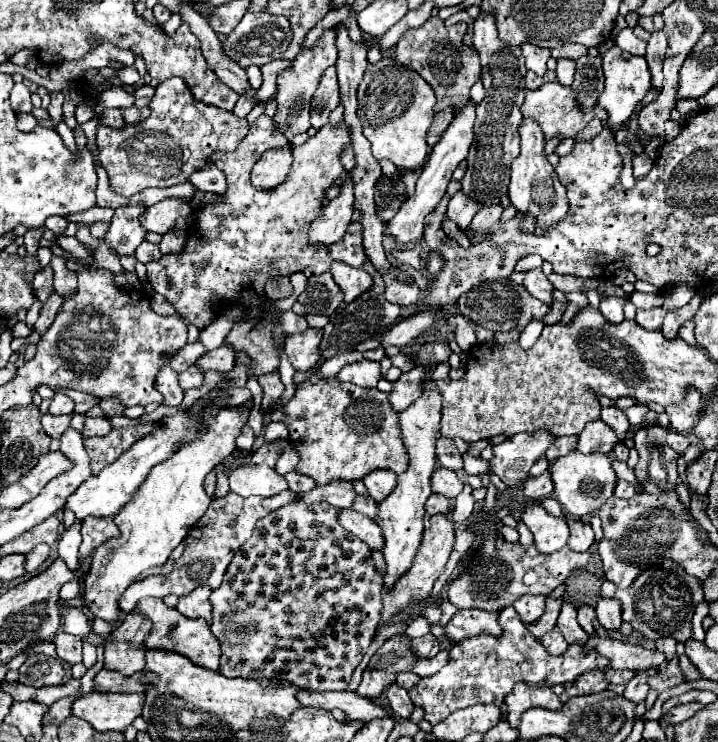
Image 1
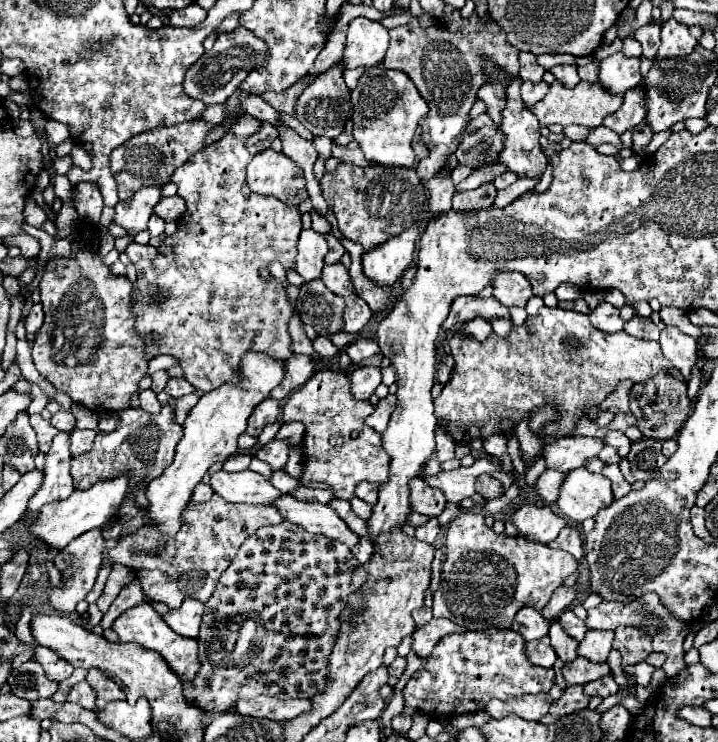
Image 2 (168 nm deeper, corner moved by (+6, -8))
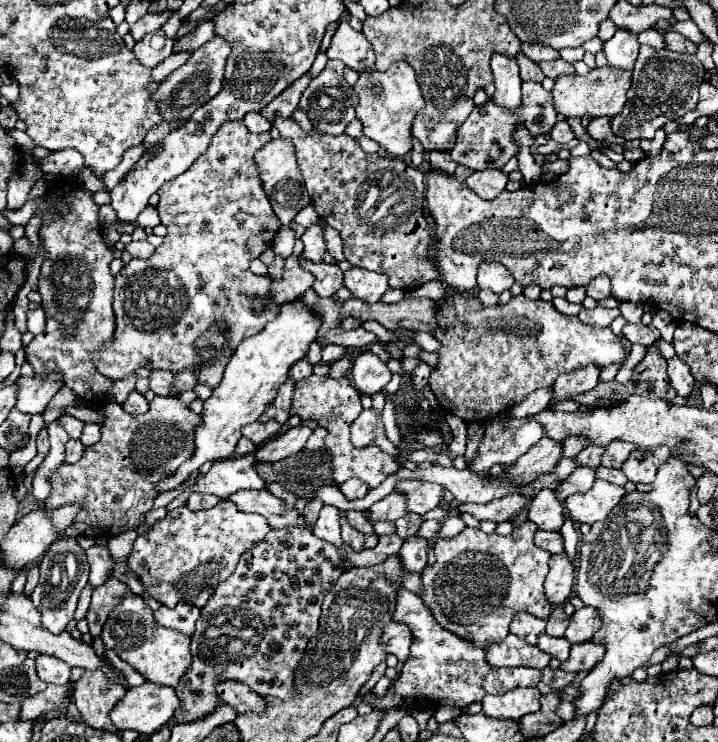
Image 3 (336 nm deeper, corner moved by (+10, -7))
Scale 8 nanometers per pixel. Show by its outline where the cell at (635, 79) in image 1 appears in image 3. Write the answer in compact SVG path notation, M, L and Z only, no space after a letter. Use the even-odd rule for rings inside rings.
M618 29L616 35L604 43L604 49L608 65L624 69L624 71L632 71L634 69L634 61L638 57L638 41L636 35Z

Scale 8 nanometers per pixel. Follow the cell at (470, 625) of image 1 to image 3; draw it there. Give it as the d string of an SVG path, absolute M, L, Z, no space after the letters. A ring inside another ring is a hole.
M394 621L388 623L384 627L382 643L386 645L386 651L396 655L400 661L406 661L410 655L410 643L412 643L410 627L406 627L404 623L394 623Z

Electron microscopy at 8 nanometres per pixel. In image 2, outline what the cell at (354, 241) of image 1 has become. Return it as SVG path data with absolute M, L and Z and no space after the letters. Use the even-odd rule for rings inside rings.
M324 234L324 238L326 238L326 242L328 242L328 254L326 254L326 258L324 258L324 262L326 264L336 264L336 262L340 262L340 258L342 258L342 254L346 252L344 250L344 246L332 236L332 234Z

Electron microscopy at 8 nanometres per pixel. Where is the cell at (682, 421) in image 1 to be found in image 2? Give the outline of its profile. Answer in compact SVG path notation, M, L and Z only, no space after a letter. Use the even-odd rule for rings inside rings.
M660 372L654 378L648 379L644 386L636 384L630 388L630 410L638 420L638 428L646 438L658 438L668 440L676 436L678 428L684 424L690 412L690 400L686 396L686 384L680 380L674 380L668 372Z

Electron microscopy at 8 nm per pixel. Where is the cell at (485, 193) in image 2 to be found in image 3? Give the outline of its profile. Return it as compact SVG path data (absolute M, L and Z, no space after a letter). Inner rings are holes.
M492 169L492 171L476 171L472 173L466 181L466 187L470 187L478 197L492 201L494 197L498 197L506 183L508 183L508 175L502 173L500 169Z

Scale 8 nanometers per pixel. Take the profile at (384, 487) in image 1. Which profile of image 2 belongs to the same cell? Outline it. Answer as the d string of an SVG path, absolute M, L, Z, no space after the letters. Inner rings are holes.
M362 482L362 484L356 486L354 494L356 494L360 500L368 502L368 504L376 504L376 498L378 498L378 486L374 486L374 484L370 484L370 482Z

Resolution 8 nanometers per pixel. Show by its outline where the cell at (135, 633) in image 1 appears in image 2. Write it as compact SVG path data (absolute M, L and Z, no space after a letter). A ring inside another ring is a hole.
M90 670L86 680L96 692L96 708L94 708L96 712L102 712L104 704L108 704L112 700L124 700L126 698L126 694L118 688L118 684L114 684L110 678L102 676L102 672L98 672L98 670Z

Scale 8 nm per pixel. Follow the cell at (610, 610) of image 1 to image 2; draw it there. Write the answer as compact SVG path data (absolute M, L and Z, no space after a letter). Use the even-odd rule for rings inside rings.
M588 630L584 640L578 644L578 656L590 660L590 662L606 662L608 658L608 652L612 648L612 640L614 640L614 634L612 632L606 632L606 630Z

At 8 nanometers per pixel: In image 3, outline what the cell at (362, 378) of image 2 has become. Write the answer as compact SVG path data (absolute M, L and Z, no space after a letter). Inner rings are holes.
M366 351L352 365L352 381L362 395L372 395L384 389L390 381L390 371L374 353Z

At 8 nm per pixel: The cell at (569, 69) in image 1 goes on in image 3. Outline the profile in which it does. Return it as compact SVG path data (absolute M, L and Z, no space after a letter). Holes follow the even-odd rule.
M564 59L544 61L544 63L540 65L540 69L542 69L542 73L544 73L546 77L552 77L552 79L556 79L558 75L574 75L574 73L576 73L576 71L574 71L574 65L568 63L568 61L564 61Z

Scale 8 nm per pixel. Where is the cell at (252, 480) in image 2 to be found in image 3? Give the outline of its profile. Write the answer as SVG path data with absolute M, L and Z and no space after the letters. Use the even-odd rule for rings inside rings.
M254 455L246 457L228 457L216 461L206 475L200 475L194 491L214 493L220 499L228 499L240 489L264 489L266 483L252 467Z

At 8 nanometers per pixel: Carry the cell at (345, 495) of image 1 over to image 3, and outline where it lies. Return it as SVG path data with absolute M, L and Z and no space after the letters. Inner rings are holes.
M340 511L340 529L342 529L342 539L352 547L352 549L362 549L362 545L364 545L364 535L362 533L358 533L356 529L352 529L352 527L348 527L348 523L346 523L346 511Z

